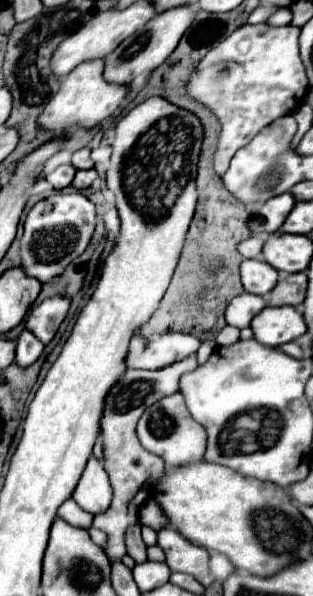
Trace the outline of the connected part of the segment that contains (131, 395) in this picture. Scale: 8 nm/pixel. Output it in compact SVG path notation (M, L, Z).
M188 357L180 363L174 363L164 369L156 371L140 371L140 369L126 369L122 379L112 387L112 391L106 397L104 413L102 413L102 439L104 439L104 469L110 475L110 483L114 489L112 505L106 513L100 513L94 517L92 527L106 533L108 541L104 547L104 553L110 561L120 561L126 555L124 545L124 531L128 525L138 523L138 507L146 503L156 489L156 483L164 475L164 463L156 455L150 455L144 451L144 447L138 443L136 437L136 423L146 411L146 407L154 405L158 399L166 395L174 395L180 391L178 383L180 377L186 371L194 371L198 367L196 357Z

